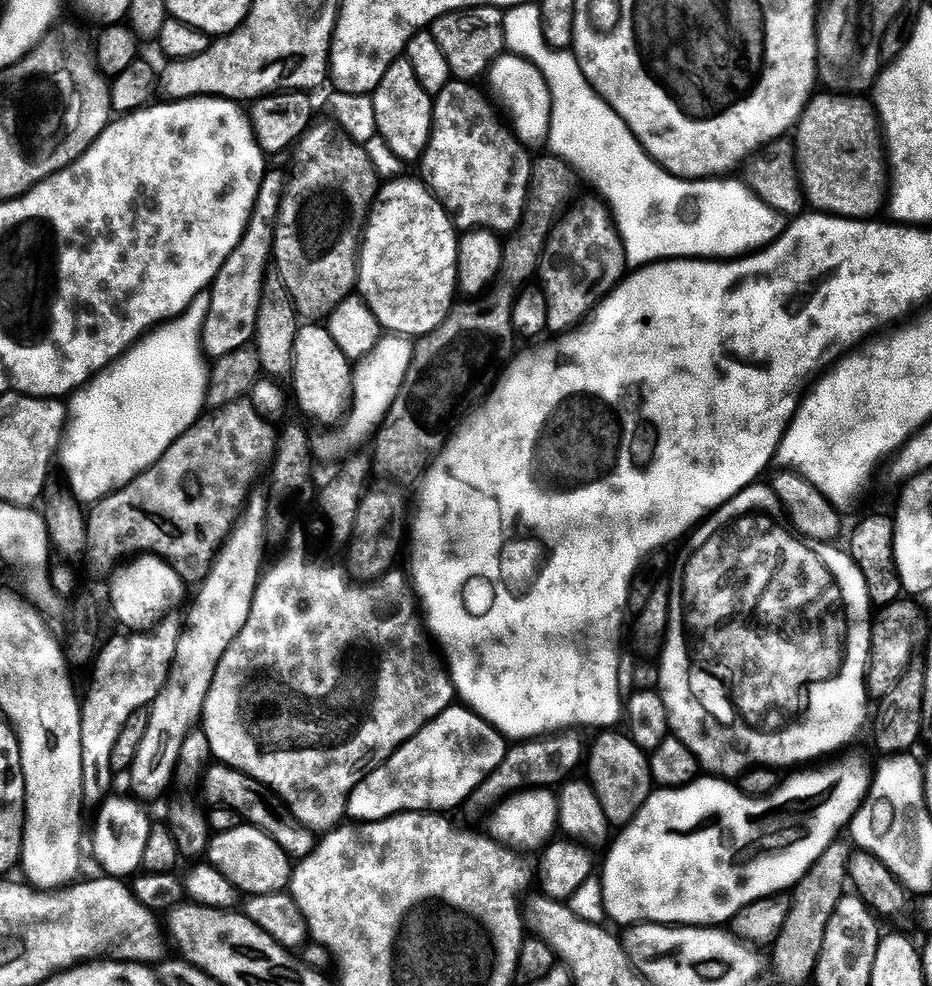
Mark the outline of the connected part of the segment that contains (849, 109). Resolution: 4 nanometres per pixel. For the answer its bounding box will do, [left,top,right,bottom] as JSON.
[794,90,890,220]

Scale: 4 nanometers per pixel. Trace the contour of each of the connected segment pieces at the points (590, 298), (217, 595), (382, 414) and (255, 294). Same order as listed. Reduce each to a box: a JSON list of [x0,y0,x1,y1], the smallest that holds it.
[[538,199,630,334],[132,502,266,764],[324,334,414,456],[204,171,288,358]]

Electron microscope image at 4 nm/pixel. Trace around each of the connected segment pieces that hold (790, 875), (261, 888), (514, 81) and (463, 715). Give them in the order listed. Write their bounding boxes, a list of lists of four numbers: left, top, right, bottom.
[[602,756,873,928],[206,822,293,898],[486,54,552,149],[347,706,510,822]]

